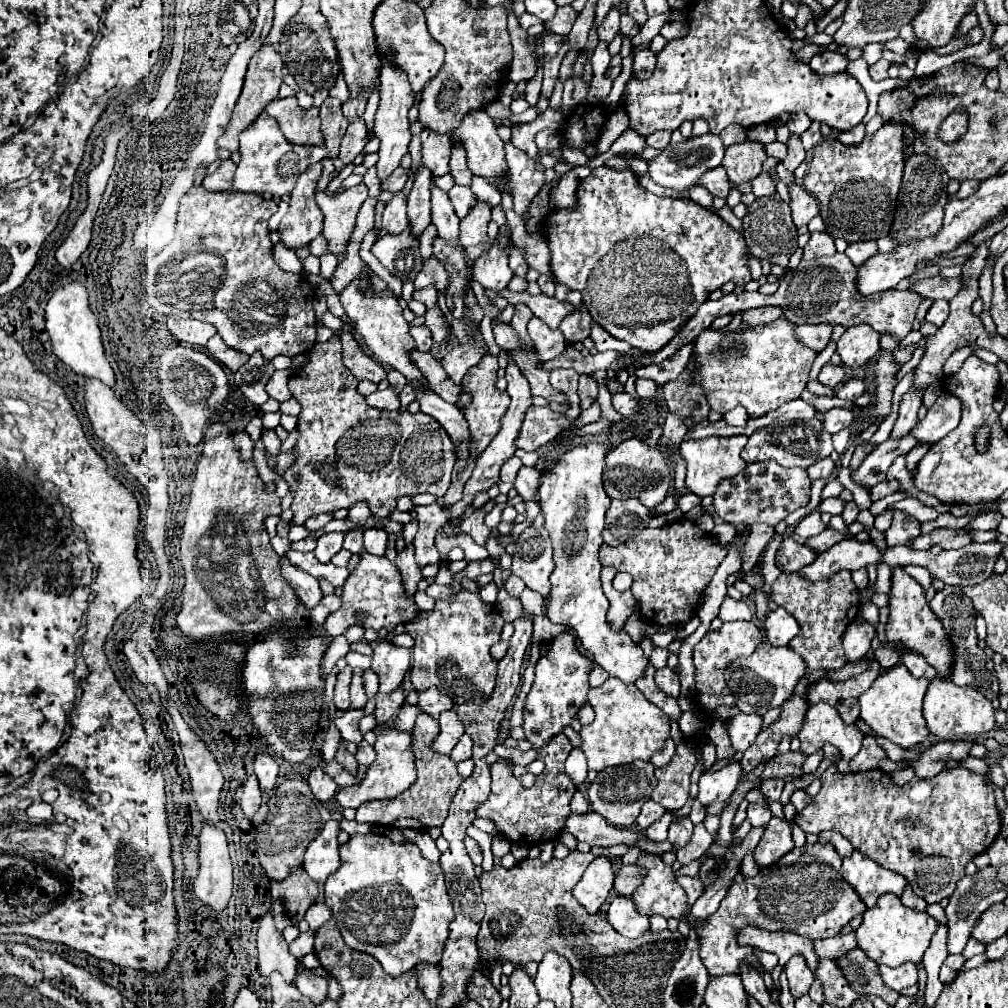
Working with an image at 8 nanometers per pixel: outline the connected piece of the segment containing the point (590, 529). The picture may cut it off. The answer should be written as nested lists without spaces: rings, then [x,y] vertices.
[[[584,444],[572,448],[558,458],[550,472],[546,472],[538,490],[542,514],[546,520],[544,528],[550,534],[556,562],[556,568],[550,574],[552,590],[546,602],[548,618],[554,624],[572,626],[580,636],[582,646],[596,658],[596,664],[600,664],[610,676],[616,676],[626,684],[634,684],[644,676],[648,658],[624,630],[614,630],[608,624],[606,614],[610,602],[604,596],[600,584],[602,566],[598,560],[598,548],[602,544],[606,510],[610,508],[610,498],[602,488],[602,468],[608,450],[610,446],[604,444]]]

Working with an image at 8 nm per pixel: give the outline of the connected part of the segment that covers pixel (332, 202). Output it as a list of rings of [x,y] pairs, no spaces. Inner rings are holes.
[[[364,184],[346,188],[338,196],[328,196],[322,190],[316,192],[316,202],[324,214],[324,236],[332,254],[344,254],[348,238],[354,230],[360,204],[366,200],[368,190]]]

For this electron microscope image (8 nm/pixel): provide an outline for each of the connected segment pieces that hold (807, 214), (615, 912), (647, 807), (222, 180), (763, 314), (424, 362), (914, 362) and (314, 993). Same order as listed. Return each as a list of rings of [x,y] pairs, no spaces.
[[[790,184],[792,198],[792,220],[796,226],[806,226],[814,216],[818,216],[818,202],[812,194],[808,194],[800,184]]]
[[[616,896],[608,906],[608,922],[626,938],[638,938],[650,928],[648,916],[636,910],[632,898]]]
[[[646,800],[646,804],[642,806],[640,816],[636,818],[636,824],[638,824],[642,830],[646,830],[652,822],[660,820],[662,814],[664,814],[664,808],[662,808],[658,802],[654,802],[654,800]]]
[[[228,158],[228,160],[222,160],[218,170],[208,174],[204,178],[204,188],[206,190],[218,190],[218,192],[228,192],[232,188],[232,176],[234,176],[234,170],[236,170],[236,164]]]
[[[779,307],[752,308],[744,312],[742,326],[746,326],[746,324],[766,324],[766,322],[774,322],[781,315],[782,310]]]
[[[414,348],[414,350],[410,350],[410,358],[416,364],[416,368],[422,372],[422,376],[426,378],[428,386],[440,398],[444,398],[446,402],[452,402],[452,404],[458,402],[460,386],[456,386],[456,384],[452,384],[452,380],[448,380],[446,372],[442,372],[442,368],[440,368],[440,362],[432,354],[420,352],[418,348]]]
[[[918,347],[914,350],[911,359],[902,365],[901,370],[897,374],[896,380],[897,383],[903,378],[905,374],[907,374],[910,370],[918,365],[918,362],[921,360],[923,356],[924,350],[921,347]]]
[[[300,968],[300,970],[298,970],[294,984],[296,984],[296,988],[298,988],[304,996],[308,996],[314,1004],[320,1004],[320,1002],[324,1000],[326,992],[328,992],[328,982],[326,982],[326,978],[314,974],[314,972],[308,970],[308,968]]]

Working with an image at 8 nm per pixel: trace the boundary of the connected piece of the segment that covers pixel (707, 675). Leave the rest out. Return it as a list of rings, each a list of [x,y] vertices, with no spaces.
[[[754,620],[750,622],[724,622],[718,632],[708,632],[696,646],[694,646],[694,666],[696,666],[696,700],[698,710],[702,710],[702,716],[708,718],[708,710],[726,704],[734,706],[734,698],[724,682],[724,668],[728,662],[736,660],[738,656],[750,656],[754,648],[762,642],[762,630]]]

